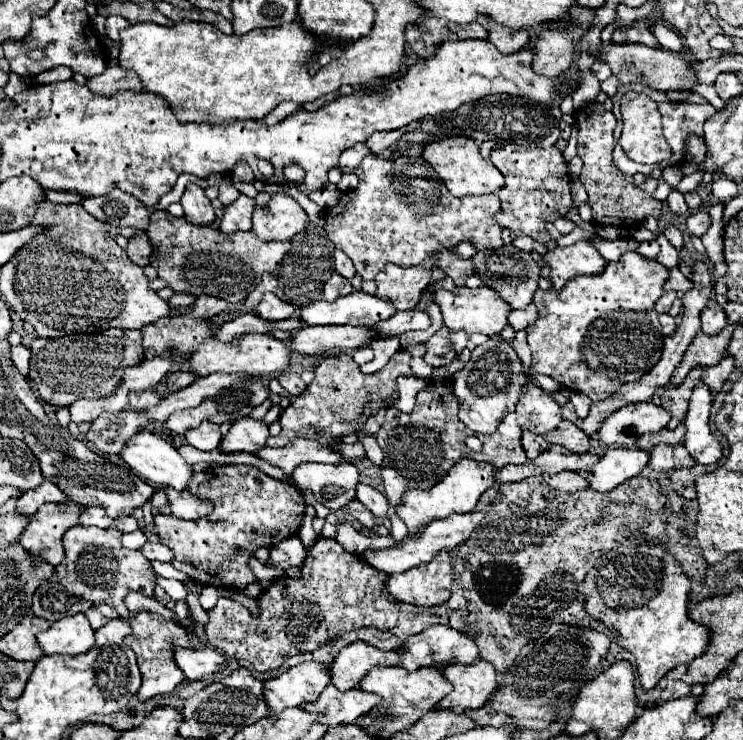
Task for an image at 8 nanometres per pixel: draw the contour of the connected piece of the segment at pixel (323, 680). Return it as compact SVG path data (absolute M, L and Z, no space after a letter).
M303 662L289 668L279 678L267 680L263 694L271 714L281 714L291 706L315 702L329 682L327 666L319 662Z

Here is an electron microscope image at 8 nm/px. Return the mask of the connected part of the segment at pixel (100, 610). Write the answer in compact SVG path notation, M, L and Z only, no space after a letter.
M91 606L91 608L85 612L85 616L87 616L87 620L91 622L91 626L93 626L95 630L99 630L101 626L105 626L109 620L117 618L119 614L117 614L111 606Z

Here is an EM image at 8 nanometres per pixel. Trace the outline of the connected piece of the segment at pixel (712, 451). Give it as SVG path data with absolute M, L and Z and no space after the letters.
M699 382L693 388L689 400L689 412L683 422L687 426L687 434L683 440L685 448L699 464L715 464L723 456L719 440L711 434L709 428L711 402L713 402L713 392L703 382Z

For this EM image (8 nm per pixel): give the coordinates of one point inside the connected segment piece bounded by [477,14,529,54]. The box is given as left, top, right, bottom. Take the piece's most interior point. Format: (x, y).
(506, 40)

